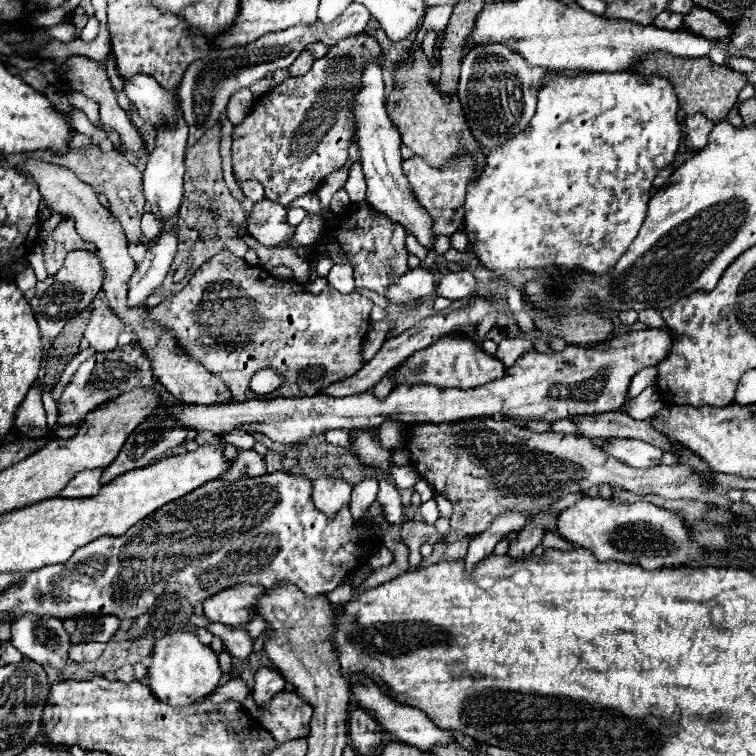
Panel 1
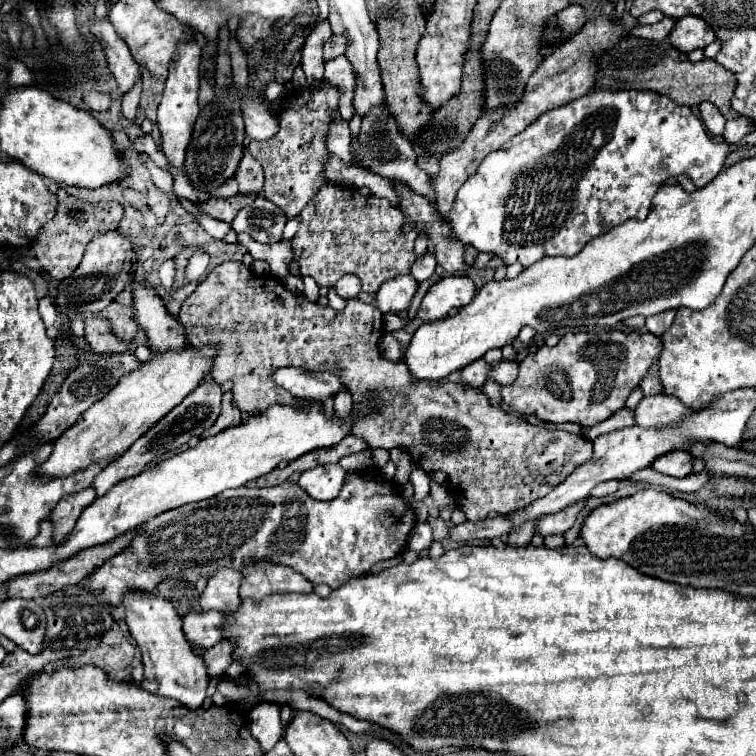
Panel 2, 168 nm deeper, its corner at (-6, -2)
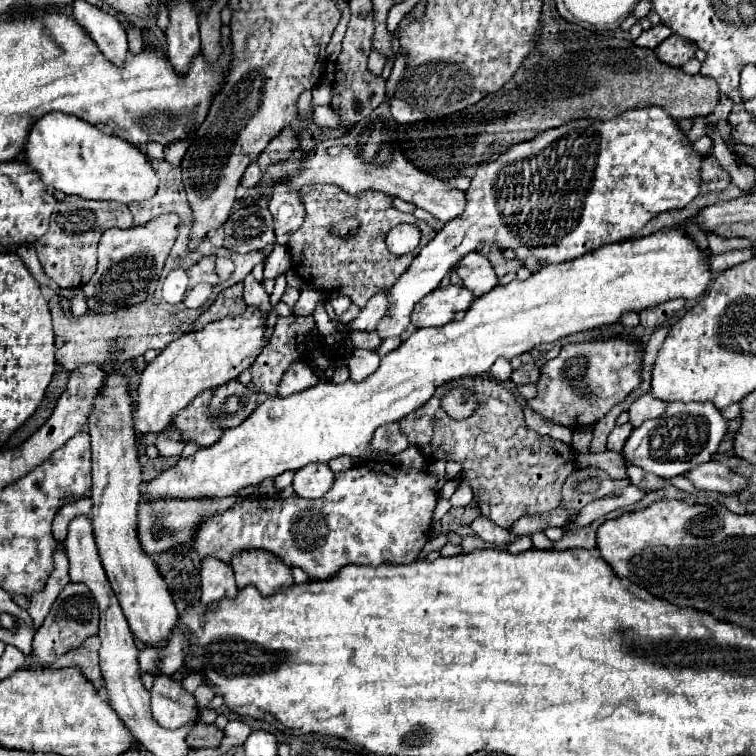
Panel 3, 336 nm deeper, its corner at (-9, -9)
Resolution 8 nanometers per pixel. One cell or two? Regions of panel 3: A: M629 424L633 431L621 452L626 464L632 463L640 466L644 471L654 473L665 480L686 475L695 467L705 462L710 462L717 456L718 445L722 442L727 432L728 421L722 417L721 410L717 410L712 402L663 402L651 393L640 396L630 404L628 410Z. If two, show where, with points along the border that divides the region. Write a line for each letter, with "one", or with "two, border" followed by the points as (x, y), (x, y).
A: two, border (667, 403), (660, 415), (642, 422), (633, 429)

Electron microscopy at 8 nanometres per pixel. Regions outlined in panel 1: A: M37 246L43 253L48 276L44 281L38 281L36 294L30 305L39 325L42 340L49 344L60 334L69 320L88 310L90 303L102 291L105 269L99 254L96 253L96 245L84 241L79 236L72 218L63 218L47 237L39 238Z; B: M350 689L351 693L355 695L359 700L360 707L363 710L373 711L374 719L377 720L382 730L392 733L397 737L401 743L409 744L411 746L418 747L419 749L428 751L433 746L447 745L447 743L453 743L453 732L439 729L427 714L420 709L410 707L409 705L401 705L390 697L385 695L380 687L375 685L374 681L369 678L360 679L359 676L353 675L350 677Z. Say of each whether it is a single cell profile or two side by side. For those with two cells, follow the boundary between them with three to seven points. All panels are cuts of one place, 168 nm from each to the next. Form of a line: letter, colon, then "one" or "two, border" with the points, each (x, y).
A: two, border (95, 252), (86, 249), (70, 251), (59, 268), (48, 276)
B: one

